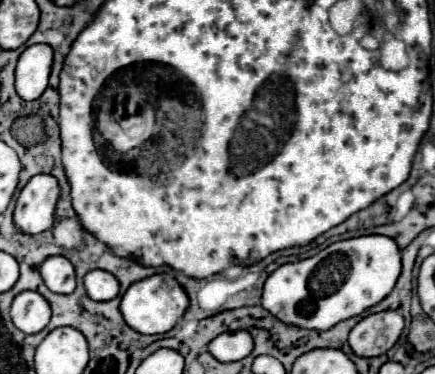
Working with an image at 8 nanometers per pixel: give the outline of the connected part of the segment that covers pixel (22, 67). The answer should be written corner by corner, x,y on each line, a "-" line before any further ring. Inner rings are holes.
50,45
26,47
16,65
16,91
24,101
38,99
48,87
54,53

